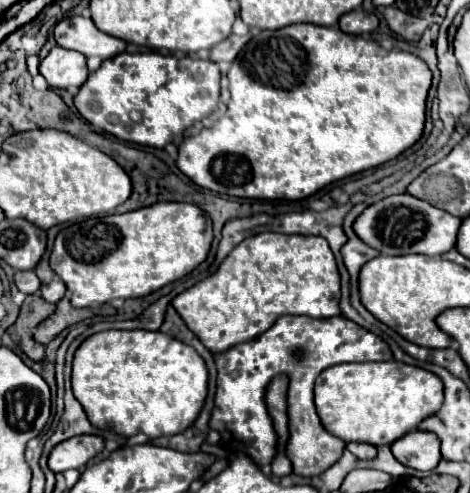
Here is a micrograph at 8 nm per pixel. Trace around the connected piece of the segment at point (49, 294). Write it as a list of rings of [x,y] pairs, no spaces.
[[[54,280],[46,286],[42,286],[42,298],[50,304],[58,304],[64,298],[64,294],[66,294],[66,286],[62,280]]]

